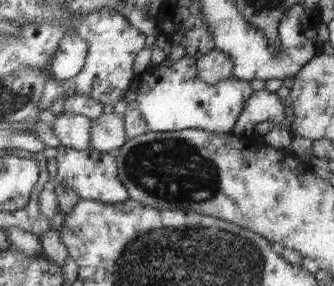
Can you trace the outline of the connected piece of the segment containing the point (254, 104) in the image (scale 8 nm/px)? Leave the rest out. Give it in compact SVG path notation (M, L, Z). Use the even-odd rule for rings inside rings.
M268 89L254 91L229 133L238 138L248 138L254 132L255 124L270 121L279 126L284 118L286 118L284 103L276 92Z

